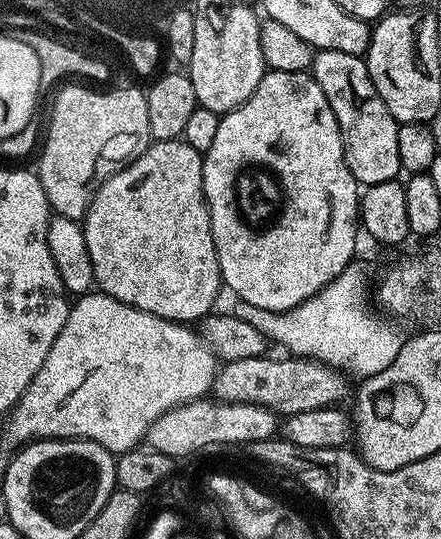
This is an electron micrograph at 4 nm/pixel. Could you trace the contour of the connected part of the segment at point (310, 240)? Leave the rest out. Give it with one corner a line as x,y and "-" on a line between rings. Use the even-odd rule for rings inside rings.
267,69
260,84
256,84
256,92
252,92
247,101
232,112
221,115
220,129
216,132
212,148
208,148
202,160
202,187
206,193
206,207
210,210
212,240
222,281
225,289
230,289
235,294
235,299
254,304
256,309
270,309
273,313
290,310
323,289
344,271
350,262
355,261
354,245
358,242
358,234
360,235
360,183
354,179
352,172
348,172
348,164
342,155
340,128
332,112
332,104
328,104
324,92
320,92
320,84
316,84
316,80
309,73

